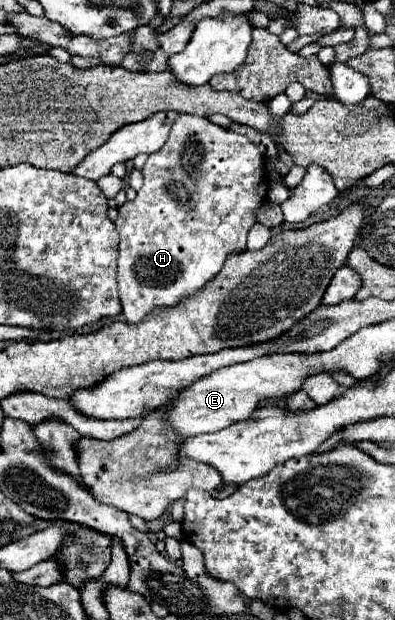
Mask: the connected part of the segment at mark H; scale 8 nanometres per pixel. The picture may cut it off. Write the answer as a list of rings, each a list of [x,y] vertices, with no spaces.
[[[179,115],[175,119],[167,143],[157,153],[151,153],[147,157],[147,161],[145,161],[145,165],[143,165],[141,171],[143,171],[143,177],[145,177],[143,187],[137,191],[137,197],[131,203],[123,203],[117,209],[119,211],[119,217],[115,219],[117,233],[121,235],[121,245],[119,245],[119,273],[117,273],[119,297],[121,297],[125,321],[129,325],[141,323],[145,319],[145,315],[153,313],[155,309],[177,307],[179,303],[195,297],[223,269],[223,263],[225,263],[225,259],[229,255],[243,251],[245,249],[245,241],[247,241],[247,233],[257,223],[257,211],[267,201],[267,187],[269,187],[269,179],[267,179],[267,173],[265,173],[265,167],[263,167],[263,155],[257,151],[257,145],[253,145],[247,137],[243,137],[239,133],[233,133],[229,129],[223,129],[223,127],[211,123],[209,119],[195,117],[195,115]]]

